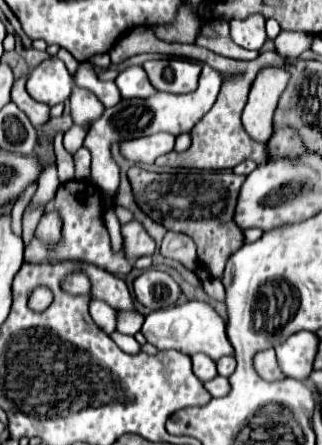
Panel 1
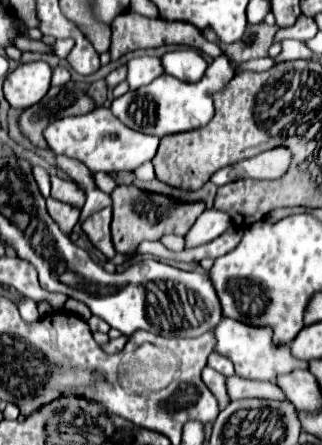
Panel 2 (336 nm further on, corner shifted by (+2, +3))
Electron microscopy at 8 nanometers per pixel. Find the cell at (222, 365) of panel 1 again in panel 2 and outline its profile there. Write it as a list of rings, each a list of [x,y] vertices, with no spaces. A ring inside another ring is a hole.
[[[212,352],[212,354],[210,354],[208,366],[214,368],[214,370],[218,370],[218,372],[224,374],[224,376],[234,376],[234,366],[232,366],[232,362],[230,362],[226,356],[220,356],[218,352]]]

